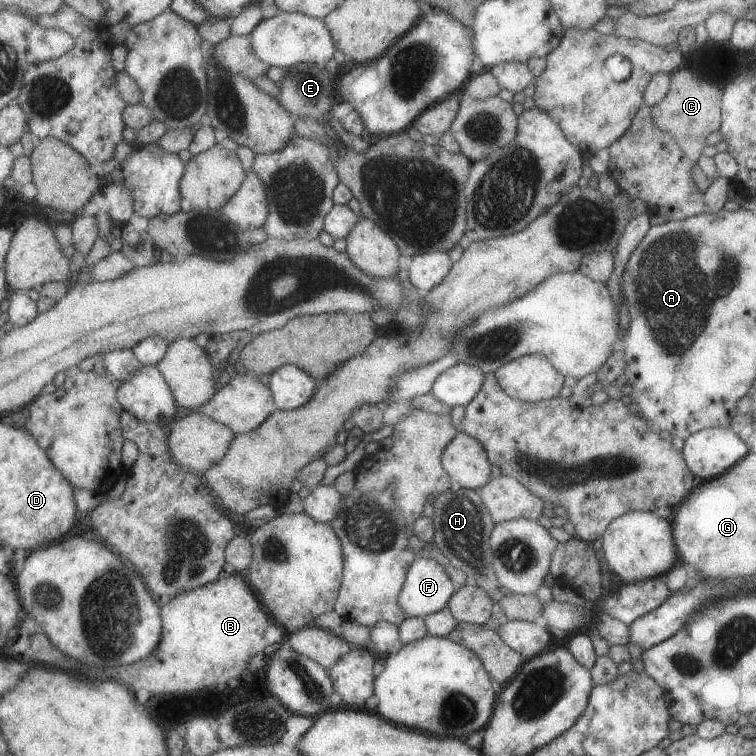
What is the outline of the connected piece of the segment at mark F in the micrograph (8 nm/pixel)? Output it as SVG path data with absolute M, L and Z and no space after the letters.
M419 558L408 572L399 606L407 618L429 620L441 615L457 592L447 570L437 560Z

